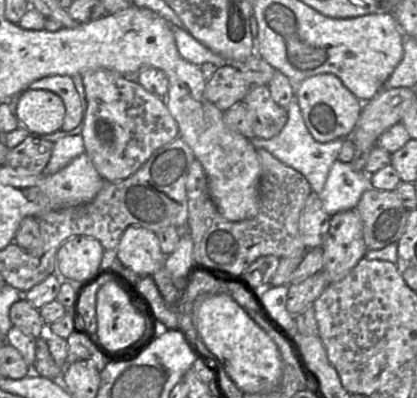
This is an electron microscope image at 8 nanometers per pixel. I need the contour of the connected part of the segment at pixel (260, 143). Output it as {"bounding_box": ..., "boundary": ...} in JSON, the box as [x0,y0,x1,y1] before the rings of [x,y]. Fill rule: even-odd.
{"bounding_box":[249,94,346,194],"boundary":[[[296,94],[291,98],[287,114],[287,122],[279,134],[271,139],[254,137],[249,140],[256,149],[265,149],[276,159],[301,173],[309,182],[312,191],[319,194],[324,188],[332,164],[338,159],[339,151],[346,138],[338,138],[327,143],[317,142],[304,123]]]}

